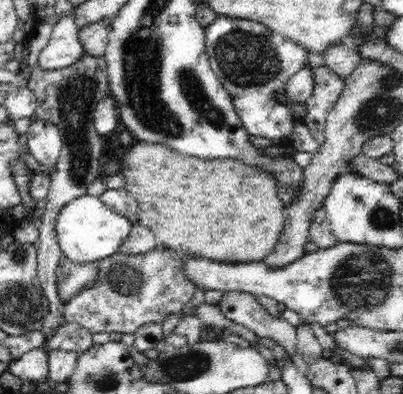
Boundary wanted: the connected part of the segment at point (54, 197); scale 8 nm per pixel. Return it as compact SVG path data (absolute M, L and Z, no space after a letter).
M85 54L76 64L61 70L42 70L37 64L31 64L31 76L27 79L26 87L36 96L36 120L54 124L63 139L57 169L50 175L46 207L38 222L39 238L35 241L38 250L38 280L50 306L49 314L61 319L57 310L61 298L58 294L56 270L64 256L57 242L55 222L59 210L71 199L87 194L89 184L103 174L101 158L104 137L97 134L94 127L94 110L96 102L110 94L105 57Z

